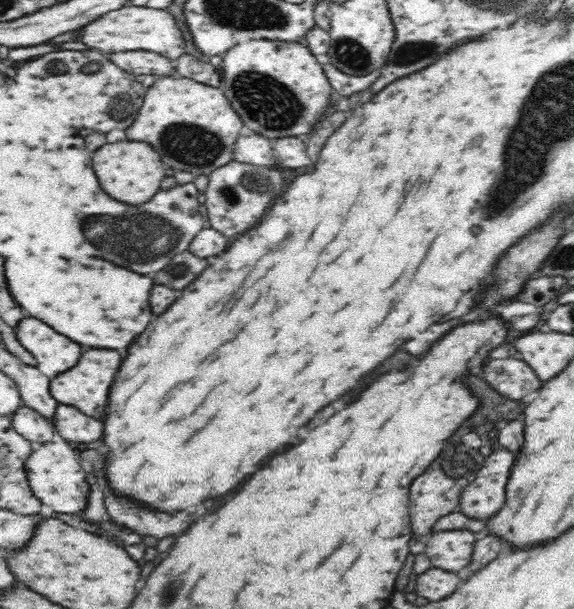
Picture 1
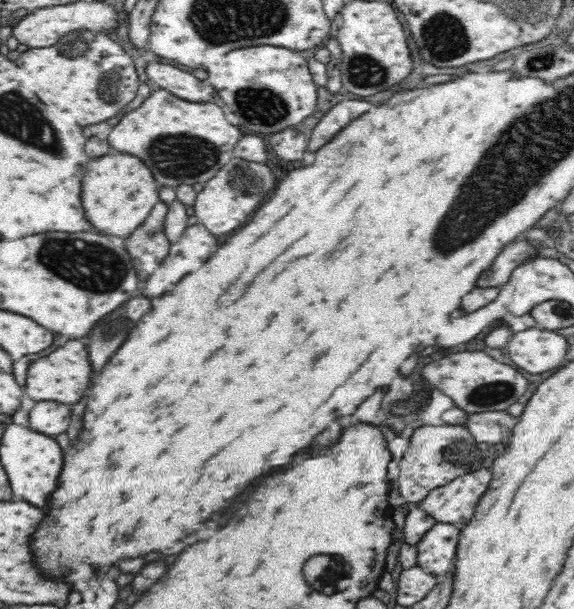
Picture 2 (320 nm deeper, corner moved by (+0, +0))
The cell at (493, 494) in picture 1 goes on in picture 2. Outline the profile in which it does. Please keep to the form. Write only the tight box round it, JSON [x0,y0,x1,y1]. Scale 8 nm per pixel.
[417,468,490,526]

